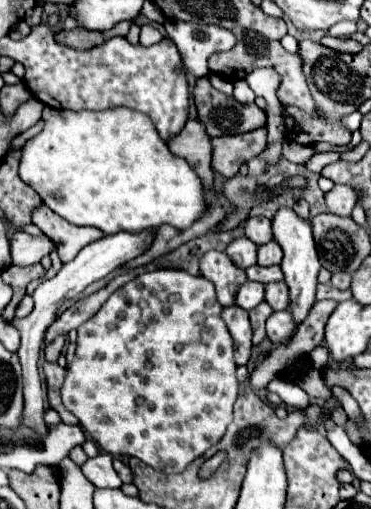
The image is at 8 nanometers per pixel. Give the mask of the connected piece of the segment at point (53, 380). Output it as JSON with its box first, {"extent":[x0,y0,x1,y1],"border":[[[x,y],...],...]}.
{"extent":[43,362,79,424],"border":[[[43,362],[43,374],[45,374],[45,384],[47,384],[47,402],[49,406],[59,412],[61,420],[67,422],[67,424],[79,424],[79,420],[63,406],[61,402],[61,396],[59,396],[59,390],[61,390],[61,384],[65,380],[65,368],[61,368],[57,362]]]}

